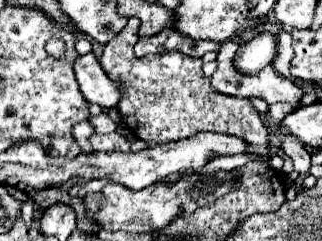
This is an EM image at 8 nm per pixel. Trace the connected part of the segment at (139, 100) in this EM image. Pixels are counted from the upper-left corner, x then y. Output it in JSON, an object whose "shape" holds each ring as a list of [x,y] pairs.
{"shape":[[[131,17],[127,27],[105,45],[101,55],[101,67],[107,71],[107,75],[127,87],[127,97],[123,97],[117,105],[125,125],[149,145],[193,137],[199,131],[237,135],[247,141],[247,153],[257,153],[267,161],[267,129],[251,99],[219,95],[215,89],[211,89],[211,81],[203,75],[197,57],[183,53],[159,53],[139,59],[133,55],[133,45],[139,41],[139,26],[140,20]]]}

